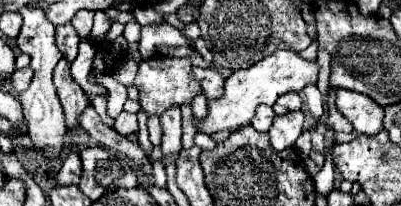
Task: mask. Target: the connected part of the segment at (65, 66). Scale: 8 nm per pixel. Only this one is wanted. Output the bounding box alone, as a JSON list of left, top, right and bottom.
[54,57,88,129]

